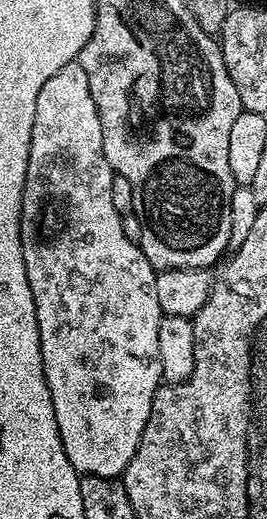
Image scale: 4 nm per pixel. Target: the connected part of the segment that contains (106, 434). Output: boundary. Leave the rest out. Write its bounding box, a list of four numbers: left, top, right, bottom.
[22,61,164,479]

